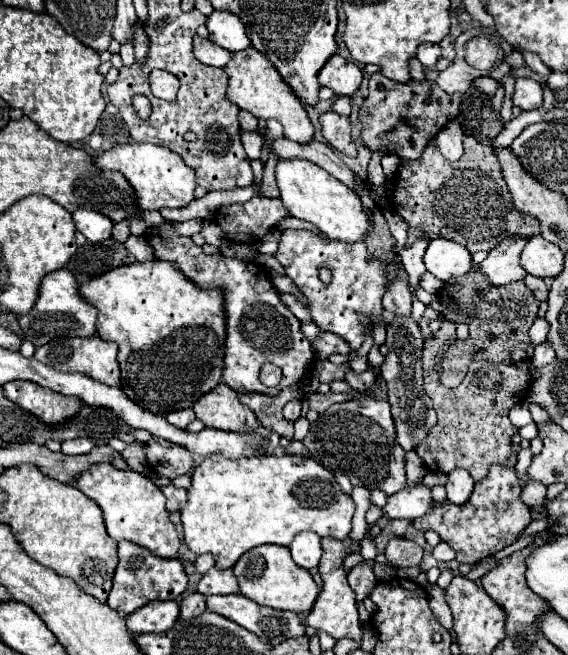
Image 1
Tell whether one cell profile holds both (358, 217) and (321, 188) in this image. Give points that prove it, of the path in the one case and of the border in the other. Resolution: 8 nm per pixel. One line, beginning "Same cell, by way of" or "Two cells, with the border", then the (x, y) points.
Same cell, by way of (335, 200)

